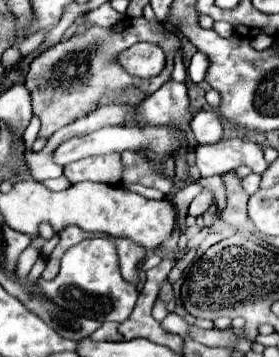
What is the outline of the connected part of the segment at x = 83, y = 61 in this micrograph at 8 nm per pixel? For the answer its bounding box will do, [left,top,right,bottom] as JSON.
[24,16,182,138]

